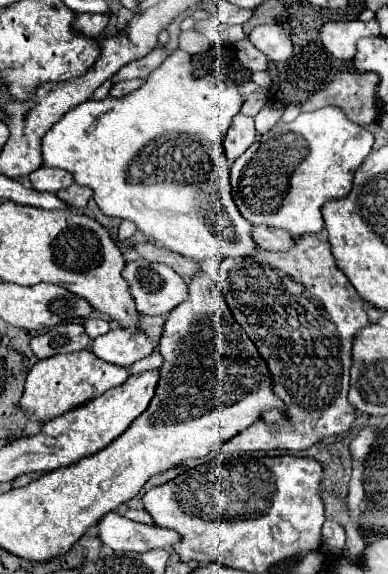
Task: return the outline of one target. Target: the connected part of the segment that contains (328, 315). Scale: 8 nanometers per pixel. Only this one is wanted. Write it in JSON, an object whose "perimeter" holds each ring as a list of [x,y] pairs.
{"perimeter":[[[317,235],[295,237],[295,245],[289,251],[265,251],[257,249],[249,257],[227,257],[221,261],[217,287],[223,295],[225,305],[231,309],[233,319],[245,329],[249,339],[255,343],[259,355],[265,359],[269,373],[273,377],[273,393],[283,399],[283,403],[301,403],[299,407],[287,407],[285,419],[277,425],[267,425],[257,421],[247,431],[241,431],[221,449],[225,453],[235,451],[305,451],[311,445],[323,441],[325,437],[339,435],[351,429],[355,421],[355,409],[347,401],[349,393],[349,371],[353,365],[353,339],[355,335],[369,325],[365,303],[359,293],[351,287],[349,279],[337,269],[329,243],[321,241]]]}

